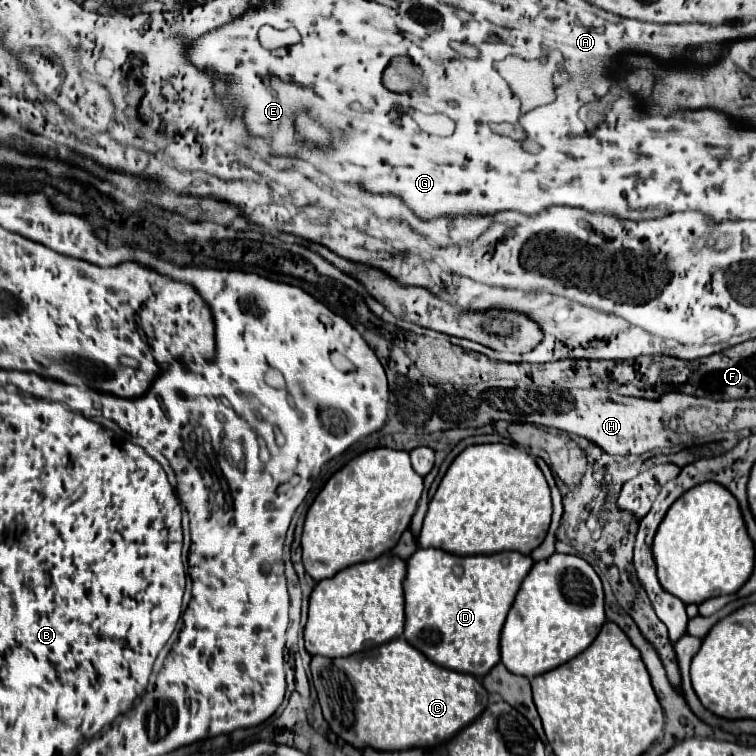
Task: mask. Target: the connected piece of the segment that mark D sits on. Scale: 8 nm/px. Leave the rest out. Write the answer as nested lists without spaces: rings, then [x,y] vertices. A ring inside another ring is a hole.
[[[418,549],[406,565],[404,639],[446,669],[486,675],[500,661],[500,631],[522,579],[534,565],[532,557],[518,551],[462,557],[442,549]]]

